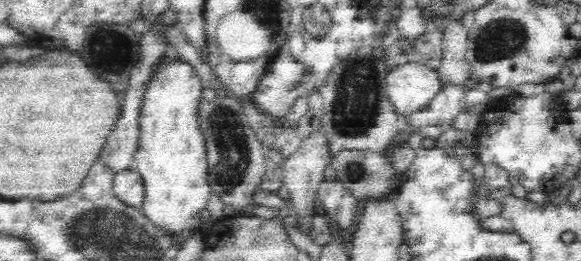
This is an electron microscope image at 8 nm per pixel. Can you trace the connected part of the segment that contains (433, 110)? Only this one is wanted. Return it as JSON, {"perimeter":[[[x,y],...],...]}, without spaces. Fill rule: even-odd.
{"perimeter":[[[441,84],[440,90],[428,106],[414,116],[408,116],[408,124],[415,129],[424,126],[446,126],[453,124],[463,108],[465,89],[455,84]]]}

